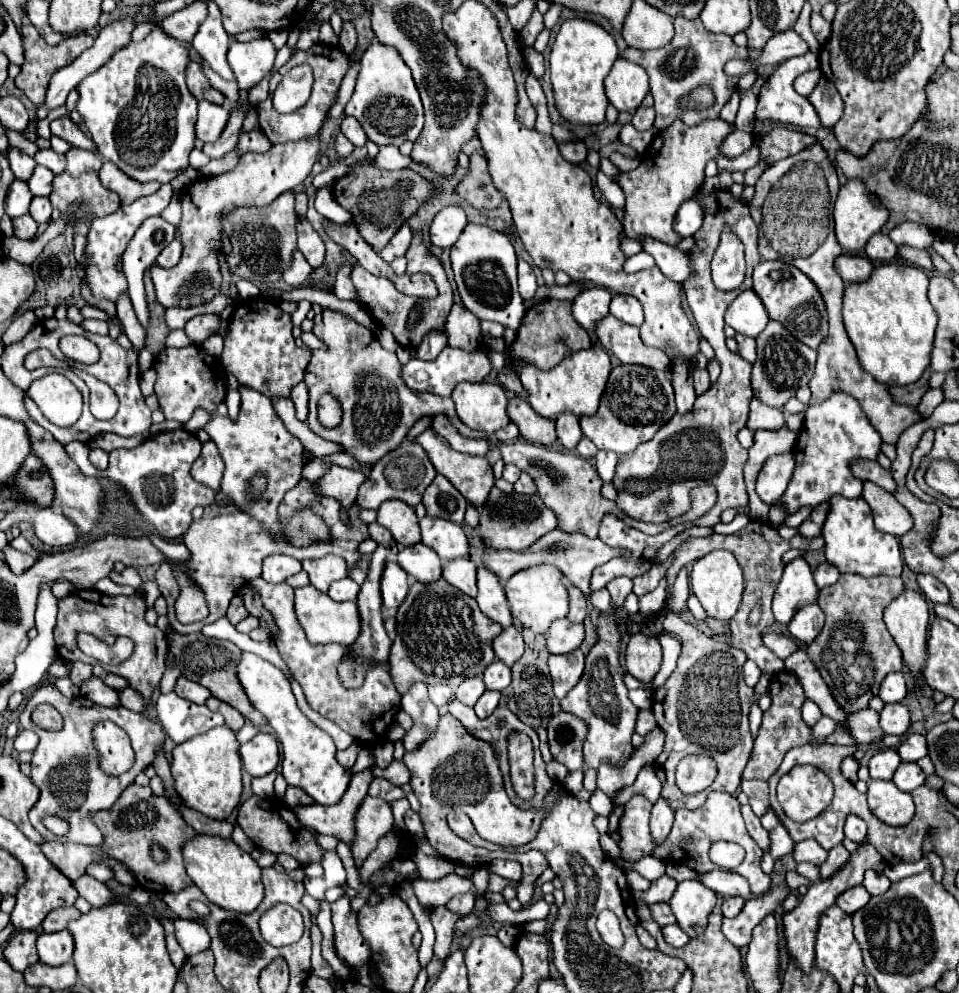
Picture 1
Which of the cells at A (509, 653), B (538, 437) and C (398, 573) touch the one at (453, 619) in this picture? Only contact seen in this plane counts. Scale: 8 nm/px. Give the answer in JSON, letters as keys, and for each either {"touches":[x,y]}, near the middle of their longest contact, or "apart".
{"A":{"touches":[492,642]},"B":"apart","C":{"touches":[406,596]}}

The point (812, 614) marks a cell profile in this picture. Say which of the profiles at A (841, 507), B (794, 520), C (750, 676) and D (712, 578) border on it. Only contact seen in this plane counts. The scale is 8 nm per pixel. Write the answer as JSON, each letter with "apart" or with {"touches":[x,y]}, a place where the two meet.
{"A":"apart","B":"apart","C":"apart","D":"apart"}

